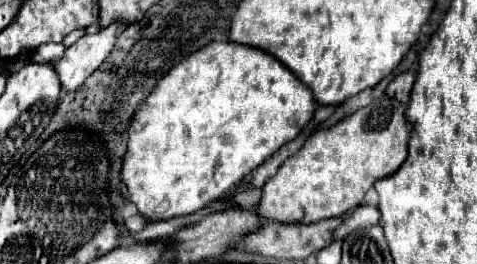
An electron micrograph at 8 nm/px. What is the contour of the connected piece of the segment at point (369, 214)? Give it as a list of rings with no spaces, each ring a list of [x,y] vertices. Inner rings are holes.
[[[362,204],[358,206],[354,212],[350,212],[346,218],[344,218],[344,224],[336,230],[334,238],[346,238],[352,230],[358,230],[358,228],[372,228],[380,222],[380,212],[376,206],[368,206],[368,204]]]

